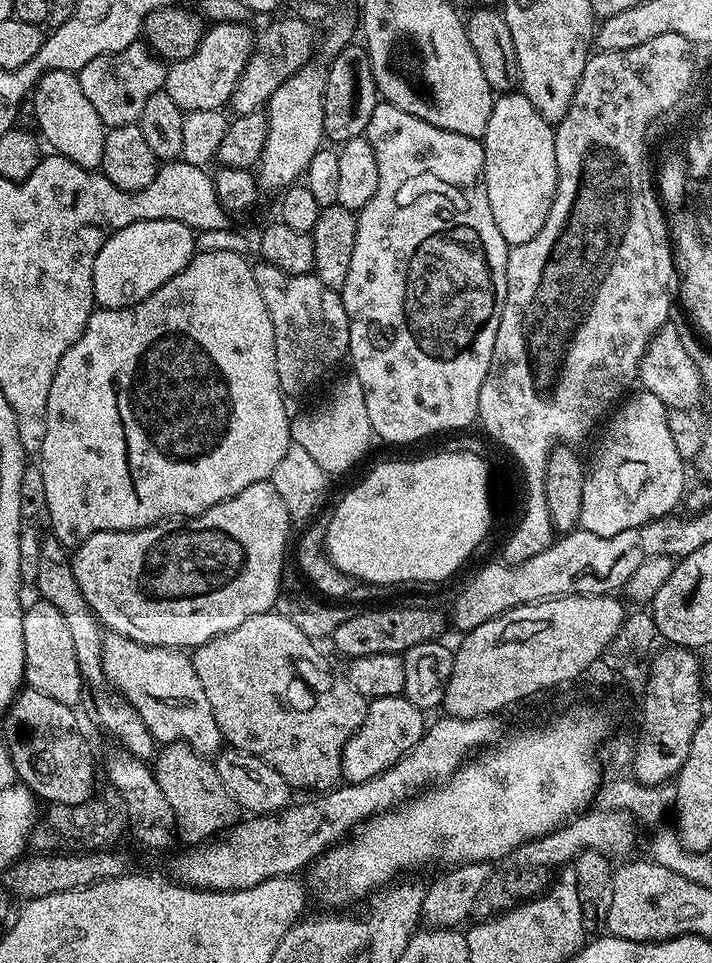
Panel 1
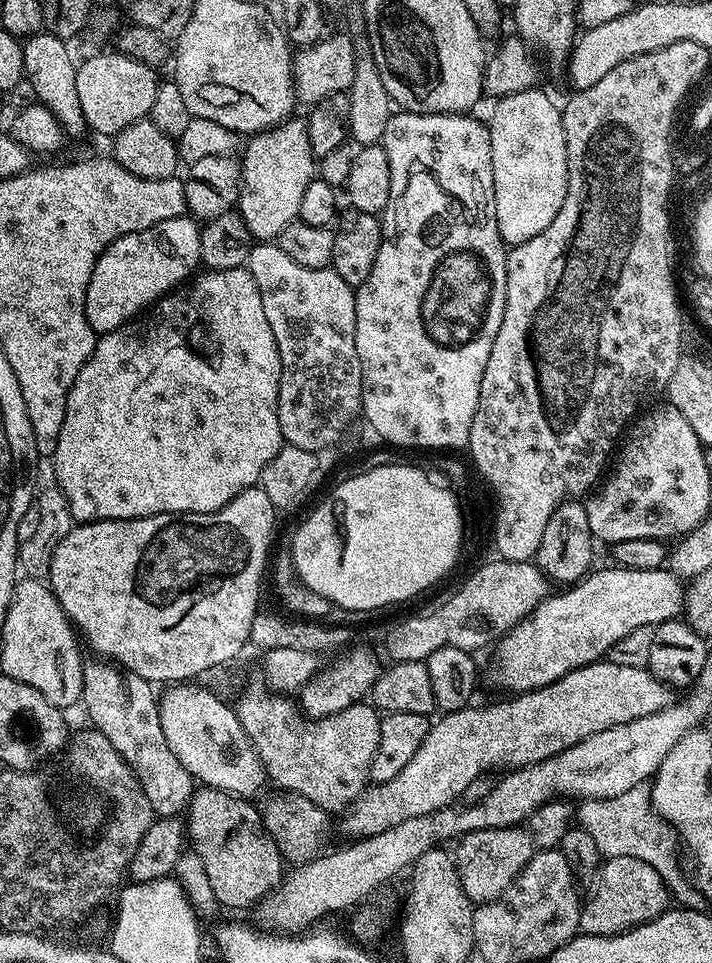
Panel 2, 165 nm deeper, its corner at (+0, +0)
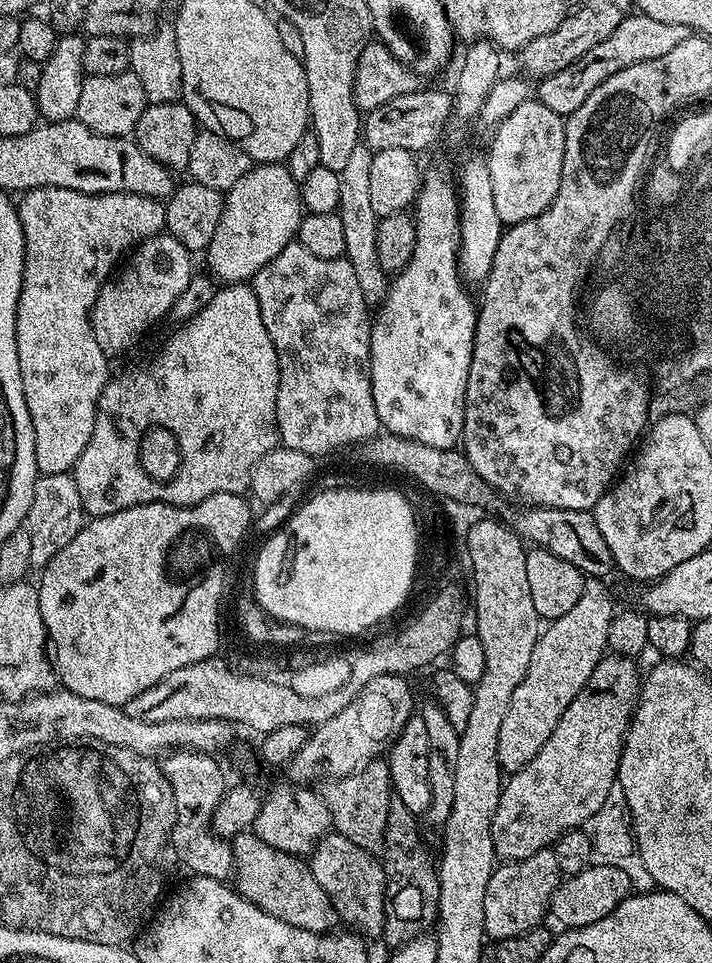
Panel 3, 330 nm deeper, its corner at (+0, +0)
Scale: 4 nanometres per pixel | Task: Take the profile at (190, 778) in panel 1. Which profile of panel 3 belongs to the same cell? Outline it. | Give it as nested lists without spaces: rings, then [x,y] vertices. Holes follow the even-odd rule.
[[[251,830],[239,832],[237,836],[231,837],[230,843],[232,845],[234,887],[245,900],[258,906],[266,914],[270,914],[298,930],[328,934],[335,929],[332,928],[335,924],[341,923],[340,915],[334,910],[326,890],[322,890],[322,886],[318,886],[314,874],[308,869],[307,863],[301,857],[291,856],[282,850],[274,850],[274,846],[266,846],[266,842],[262,842],[262,838],[258,838]]]

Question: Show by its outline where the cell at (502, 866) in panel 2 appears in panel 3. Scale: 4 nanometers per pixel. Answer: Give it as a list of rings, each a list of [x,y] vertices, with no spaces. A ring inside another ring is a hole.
[[[605,654],[598,666],[594,666],[594,674],[590,674],[586,686],[582,686],[574,702],[570,702],[566,714],[558,718],[558,726],[554,726],[554,734],[550,734],[546,746],[542,746],[522,770],[512,772],[509,780],[507,777],[503,781],[492,819],[494,850],[501,861],[530,858],[530,854],[552,848],[558,837],[587,825],[588,819],[602,805],[609,803],[611,796],[608,795],[614,792],[617,783],[616,772],[620,769],[624,738],[640,699],[642,672],[636,669],[636,664],[630,656]]]

